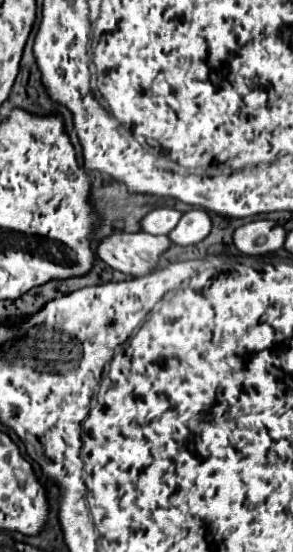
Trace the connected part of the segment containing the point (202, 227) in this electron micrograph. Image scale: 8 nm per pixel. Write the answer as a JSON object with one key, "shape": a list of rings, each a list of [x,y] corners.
{"shape":[[[192,209],[182,215],[182,221],[176,225],[174,233],[168,233],[168,237],[176,245],[194,245],[206,239],[212,231],[212,219],[204,209]]]}

